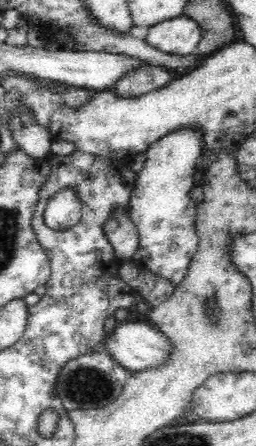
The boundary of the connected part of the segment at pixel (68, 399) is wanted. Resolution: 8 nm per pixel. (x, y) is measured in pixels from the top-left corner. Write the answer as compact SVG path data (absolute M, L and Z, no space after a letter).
M96 352L70 360L61 370L57 387L62 388L62 406L66 411L76 408L104 408L107 404L118 398L122 393L126 380L131 376L131 371L123 368L110 352Z

